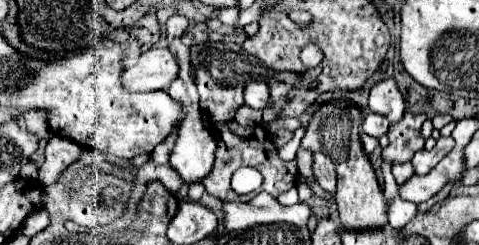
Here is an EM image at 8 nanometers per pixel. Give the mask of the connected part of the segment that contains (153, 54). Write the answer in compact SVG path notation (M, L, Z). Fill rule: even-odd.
M150 49L140 55L140 61L122 73L124 89L132 93L148 93L148 91L166 91L170 83L178 77L180 65L170 49Z

